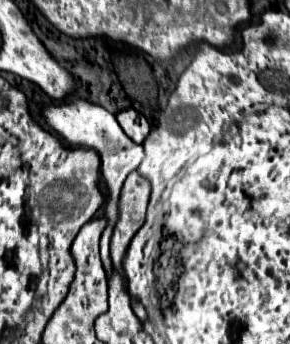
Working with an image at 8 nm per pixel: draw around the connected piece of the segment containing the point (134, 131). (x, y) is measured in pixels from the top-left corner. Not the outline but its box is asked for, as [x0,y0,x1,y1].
[117,110,151,144]

